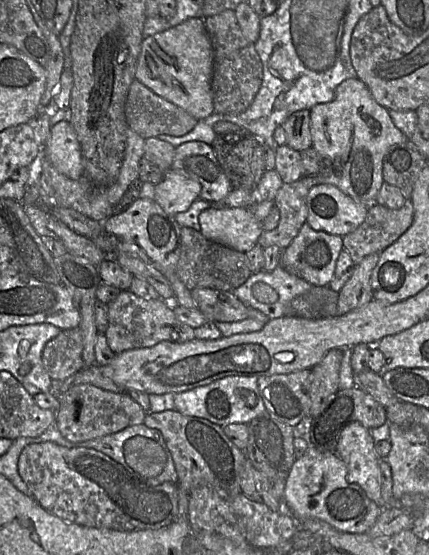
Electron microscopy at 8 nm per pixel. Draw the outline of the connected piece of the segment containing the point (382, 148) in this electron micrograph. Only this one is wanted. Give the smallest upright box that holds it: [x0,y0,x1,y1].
[310,77,408,206]

